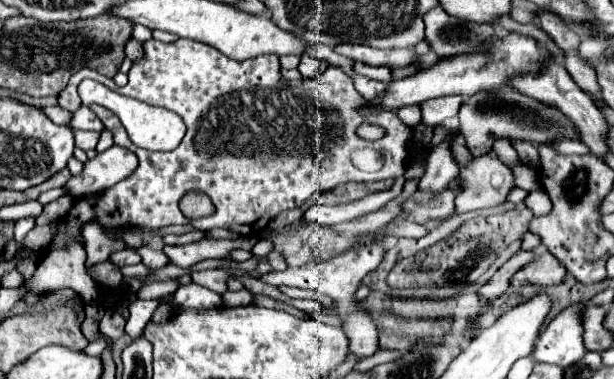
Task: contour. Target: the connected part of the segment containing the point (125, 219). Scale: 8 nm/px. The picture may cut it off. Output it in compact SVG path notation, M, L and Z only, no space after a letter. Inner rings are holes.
M179 38L179 40L175 40L175 42L147 40L147 42L143 44L143 48L145 48L145 56L141 58L141 62L133 64L133 68L129 70L129 82L127 82L127 86L119 88L119 86L115 86L115 82L113 82L111 78L105 78L105 76L99 74L97 70L81 68L79 72L75 72L75 74L69 78L69 84L67 84L65 90L59 94L59 106L65 108L65 110L69 110L69 112L75 112L75 110L81 106L81 98L77 96L77 86L79 86L79 82L81 82L83 78L93 78L93 80L105 84L109 90L115 90L115 92L119 92L119 94L125 94L125 96L135 98L135 100L141 100L141 102L149 102L149 104L153 104L153 106L165 106L167 110L179 114L179 116L183 118L185 126L187 126L187 134L185 134L185 138L181 140L181 144L179 144L175 150L171 150L171 152L145 152L145 148L137 148L137 146L127 138L127 132L125 132L123 124L119 122L119 118L117 118L111 110L107 110L107 108L103 108L103 106L97 106L97 104L91 104L89 108L101 118L101 122L107 126L107 130L111 130L115 144L119 144L119 146L123 146L123 148L127 148L127 150L131 150L131 152L137 154L137 158L139 158L139 168L137 168L129 178L125 178L125 180L121 180L119 184L115 184L113 188L109 188L103 196L85 196L85 198L73 202L73 208L67 212L65 220L67 220L67 224L69 224L71 234L77 236L77 238L81 238L81 226L83 226L85 222L89 222L89 220L97 220L105 230L123 228L123 226L127 226L127 224L137 224L137 226L145 226L145 228L163 228L163 226L169 226L169 224L187 224L189 220L187 220L187 218L183 216L183 212L179 210L179 200L181 200L189 190L197 190L197 192L207 194L207 196L211 198L211 202L215 204L215 214L213 214L213 216L191 220L191 224L193 224L197 230L203 230L203 232L205 232L205 230L211 230L211 228L227 228L227 230L231 230L231 232L235 232L235 234L239 234L239 236L257 236L257 232L265 230L267 224L269 224L279 212L301 206L301 204L303 204L307 198L311 198L313 194L319 194L319 192L323 192L323 190L331 190L331 188L335 188L337 184L343 184L343 182L347 182L347 180L355 180L355 182L375 182L375 180L387 180L387 178L397 180L397 178L403 176L403 172L407 170L407 156L409 156L409 150L407 150L407 148L409 148L409 142L413 140L413 128L409 128L407 124L403 124L395 112L381 112L381 114L369 116L369 118L365 118L365 120L369 120L369 122L375 124L375 126L381 126L381 128L385 130L385 136L383 136L381 140L373 140L373 142L359 138L359 136L357 136L357 128L363 124L363 116L361 116L357 110L363 106L363 98L361 98L361 94L355 92L351 78L349 78L341 68L329 66L321 76L317 76L317 78L313 78L313 80L303 80L303 78L301 78L301 80L289 82L289 80L285 80L285 78L281 76L281 72L279 72L279 58L273 56L273 54L265 54L265 56L257 56L257 58L249 58L249 60L237 62L237 60L229 60L227 56L223 56L221 52L217 52L217 48L209 48L209 44L201 44L201 42L197 42L197 40L185 40L185 38ZM357 148L373 148L373 150L377 150L377 152L383 156L383 168L381 168L379 172L373 172L373 174L355 168L353 162L351 162L351 152L357 150Z

